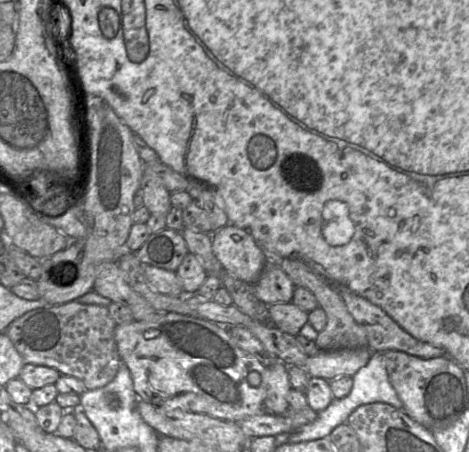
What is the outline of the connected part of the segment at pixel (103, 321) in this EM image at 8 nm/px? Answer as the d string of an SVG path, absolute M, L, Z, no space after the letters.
M70 301L29 311L14 320L5 333L25 364L54 368L80 380L85 390L94 390L110 383L122 364L114 337L116 326L106 306Z

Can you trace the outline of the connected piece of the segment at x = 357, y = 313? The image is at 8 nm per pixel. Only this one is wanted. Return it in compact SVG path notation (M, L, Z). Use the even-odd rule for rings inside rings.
M339 289L339 294L354 320L364 328L368 337L368 348L372 352L397 350L424 359L447 356L443 349L414 338L400 327L382 308L366 298L344 289Z

